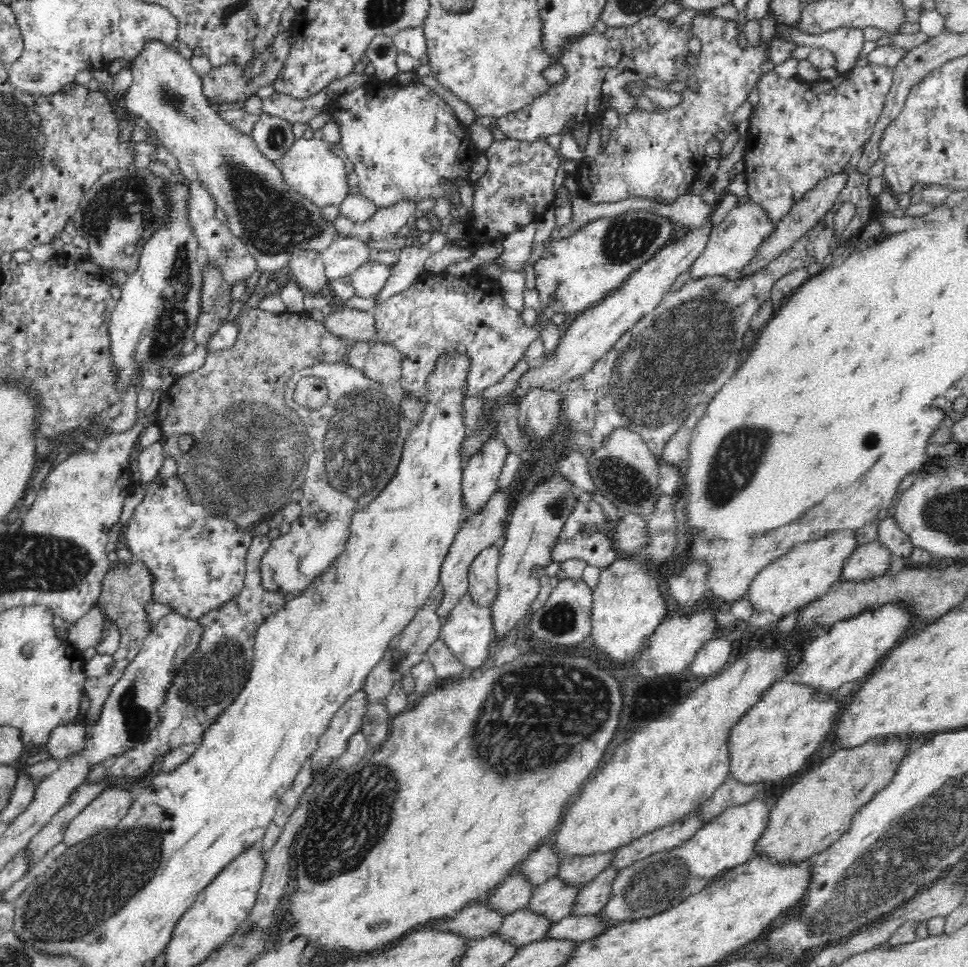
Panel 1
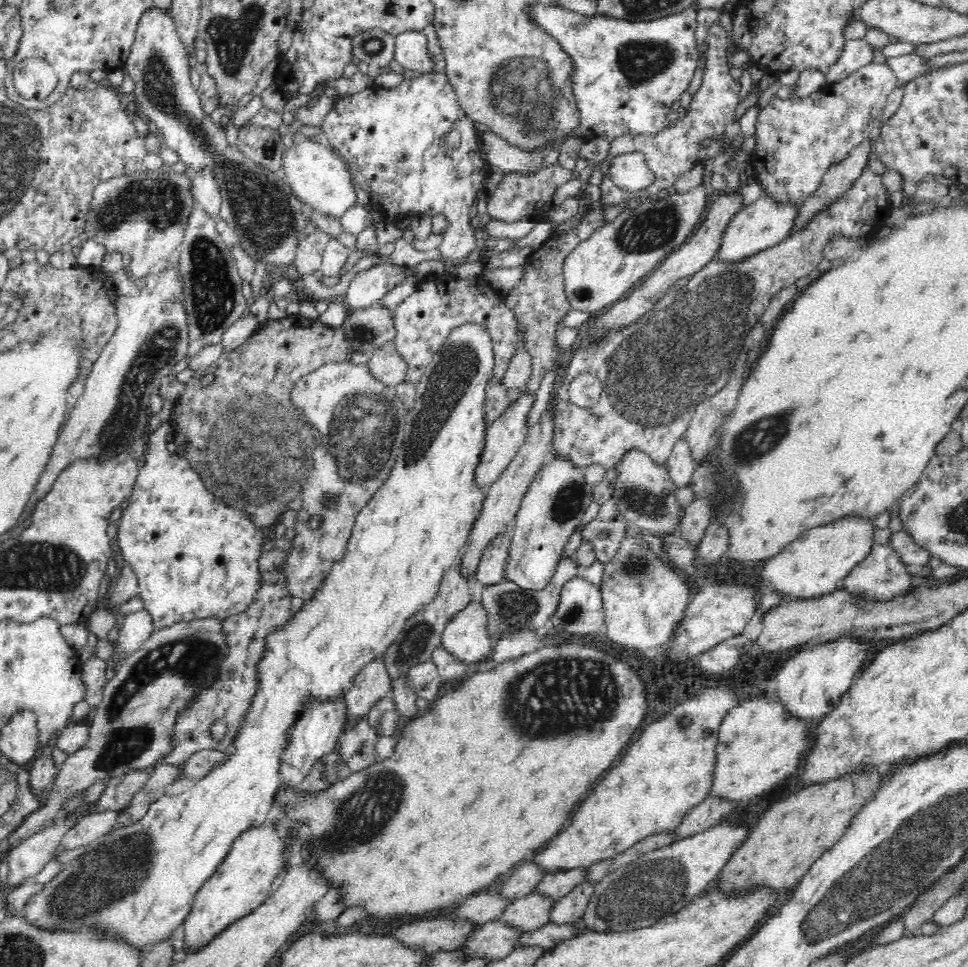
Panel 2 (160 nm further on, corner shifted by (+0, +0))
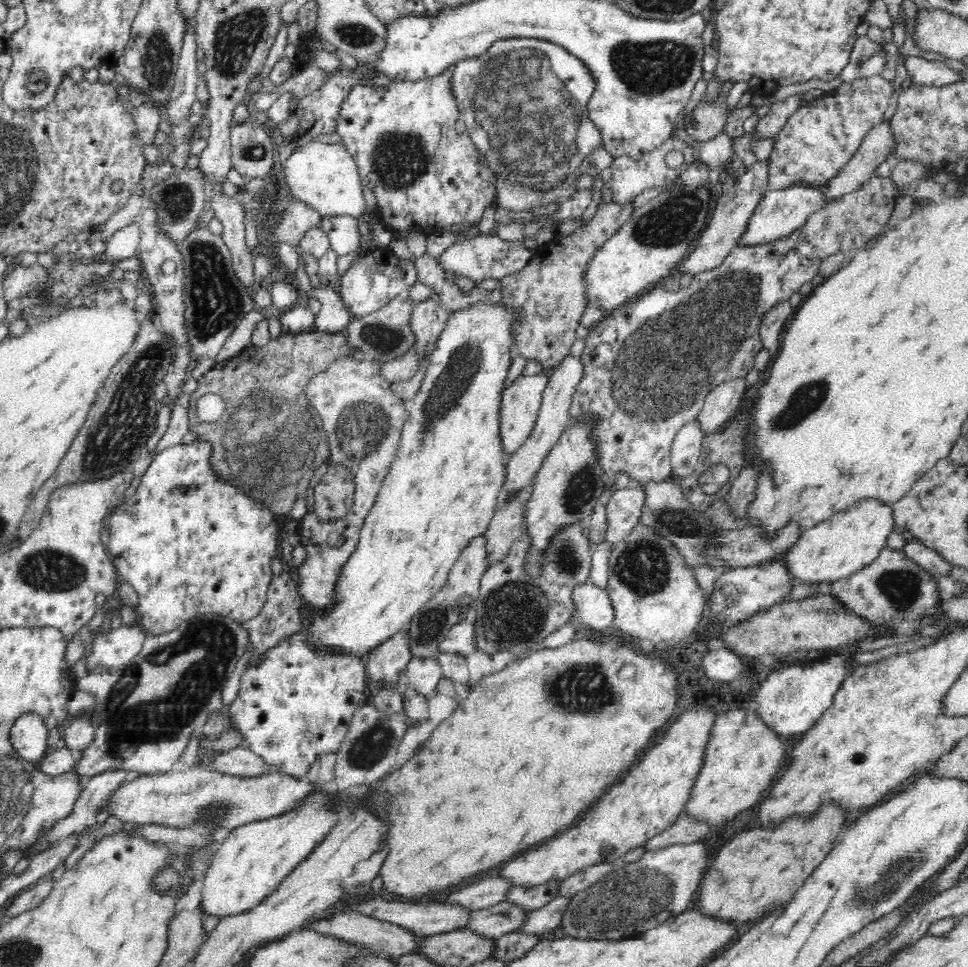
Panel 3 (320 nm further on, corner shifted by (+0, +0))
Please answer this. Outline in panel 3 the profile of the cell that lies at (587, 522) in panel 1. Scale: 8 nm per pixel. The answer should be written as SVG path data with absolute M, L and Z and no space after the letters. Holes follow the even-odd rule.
M634 484L612 494L605 504L605 542L613 547L624 539L634 526L638 526L642 503L642 488Z

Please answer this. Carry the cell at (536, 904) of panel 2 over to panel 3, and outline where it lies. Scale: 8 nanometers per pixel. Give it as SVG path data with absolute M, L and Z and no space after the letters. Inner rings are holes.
M503 901L499 904L473 912L468 928L479 934L498 938L522 929L527 924L529 911L516 902Z

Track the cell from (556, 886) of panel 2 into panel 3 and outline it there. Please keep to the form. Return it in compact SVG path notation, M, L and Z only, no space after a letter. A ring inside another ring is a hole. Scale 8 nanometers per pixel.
M549 880L531 887L515 885L510 888L508 902L516 902L524 906L525 910L534 911L546 906L559 897L560 881Z

